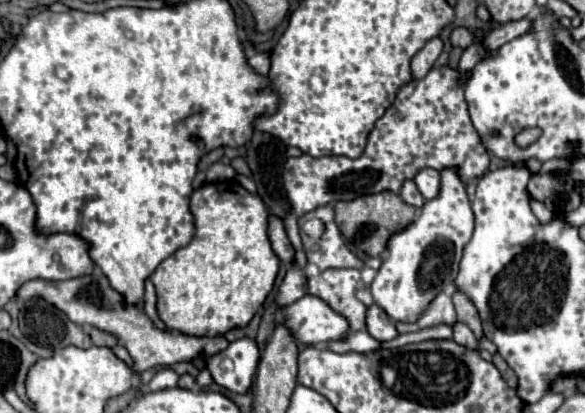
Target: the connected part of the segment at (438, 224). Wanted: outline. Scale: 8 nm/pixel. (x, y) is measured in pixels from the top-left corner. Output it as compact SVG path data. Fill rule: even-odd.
M456 167L440 171L440 193L438 197L424 203L420 215L402 231L388 239L392 251L380 265L376 279L370 285L374 303L382 307L394 321L416 321L430 301L450 287L458 275L462 249L470 241L474 231L474 213L466 195L466 185L458 175Z

